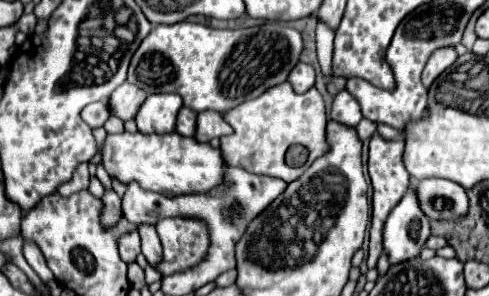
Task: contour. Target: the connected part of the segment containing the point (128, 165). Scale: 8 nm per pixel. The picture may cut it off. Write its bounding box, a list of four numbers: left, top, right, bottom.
[102,132,228,198]

